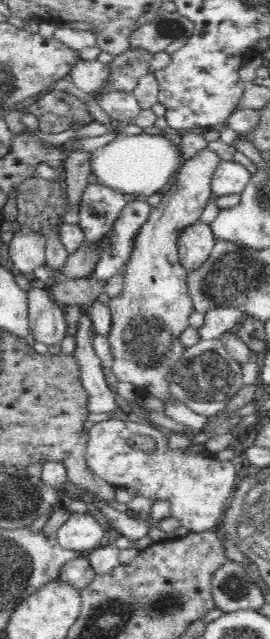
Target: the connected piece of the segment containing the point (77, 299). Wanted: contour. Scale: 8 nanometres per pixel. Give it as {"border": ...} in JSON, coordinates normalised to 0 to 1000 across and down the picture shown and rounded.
{"border":[[[348,430],[322,435],[248,435],[226,432],[226,443],[181,452],[189,465],[211,477],[237,482],[256,477],[307,479],[326,474],[359,474],[359,468],[381,459],[393,441],[359,437]]]}

